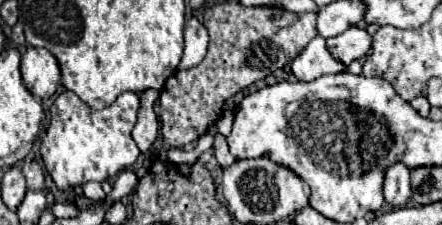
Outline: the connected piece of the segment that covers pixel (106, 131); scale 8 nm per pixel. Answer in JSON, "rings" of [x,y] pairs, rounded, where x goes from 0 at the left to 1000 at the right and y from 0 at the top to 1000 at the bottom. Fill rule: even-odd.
{"rings":[[[147,400],[129,427],[129,444],[120,453],[120,471],[111,480],[115,498],[115,533],[111,533],[111,569],[93,622],[93,693],[102,720],[106,764],[115,773],[120,809],[129,818],[133,844],[152,844],[165,836],[170,818],[188,827],[201,800],[215,809],[233,809],[260,773],[269,773],[274,756],[287,756],[305,729],[305,711],[314,702],[314,658],[296,613],[296,578],[310,542],[310,507],[319,480],[319,444],[305,409],[278,409],[251,471],[233,480],[233,489],[210,489],[201,480],[170,409]]]}

